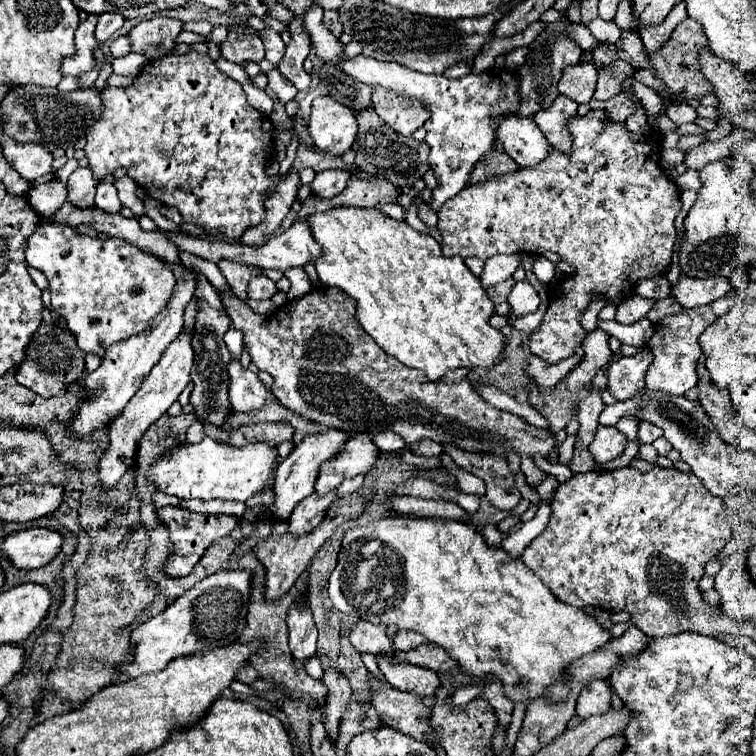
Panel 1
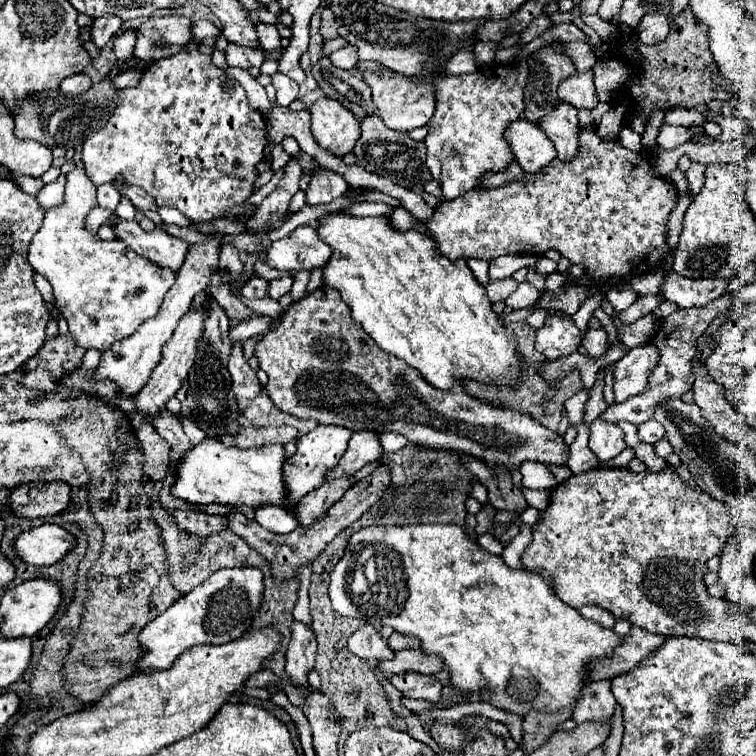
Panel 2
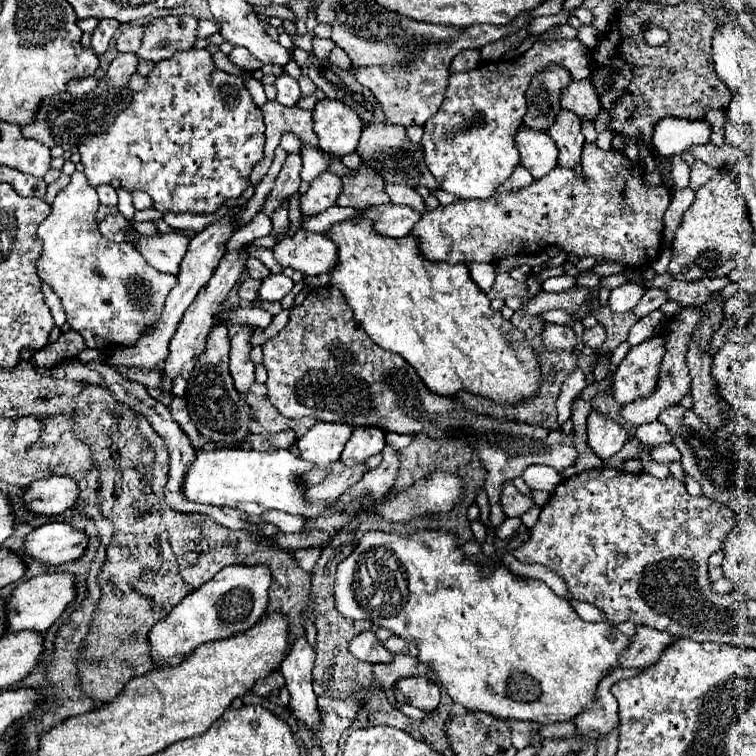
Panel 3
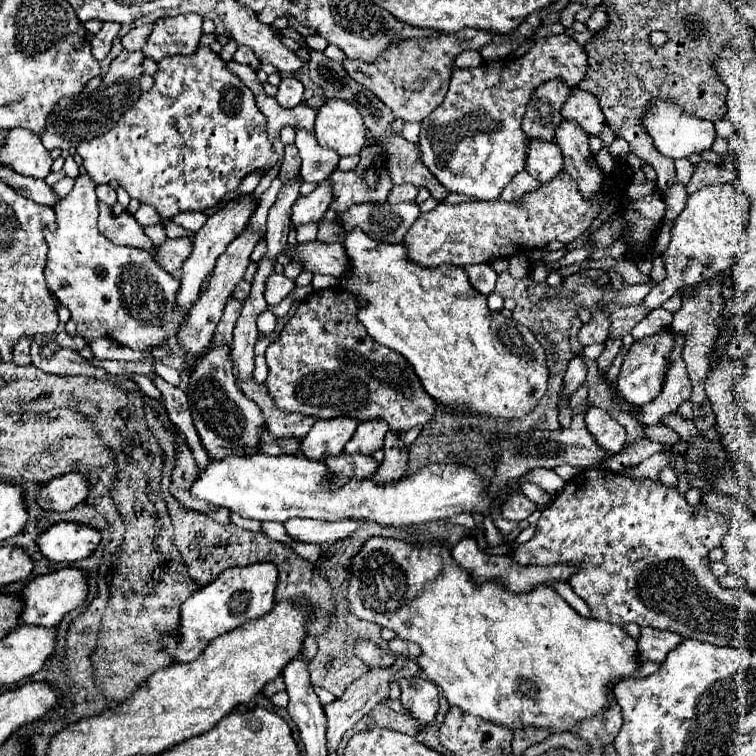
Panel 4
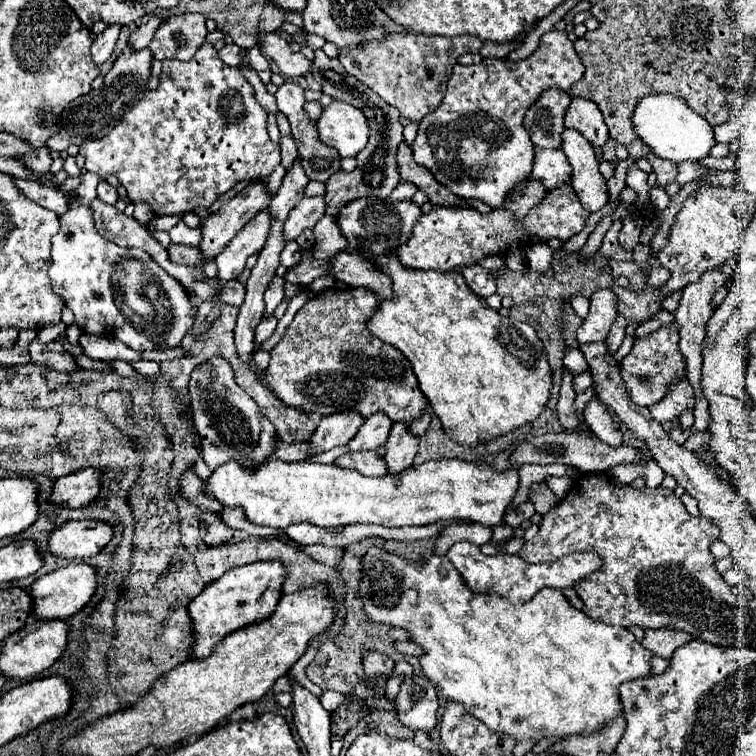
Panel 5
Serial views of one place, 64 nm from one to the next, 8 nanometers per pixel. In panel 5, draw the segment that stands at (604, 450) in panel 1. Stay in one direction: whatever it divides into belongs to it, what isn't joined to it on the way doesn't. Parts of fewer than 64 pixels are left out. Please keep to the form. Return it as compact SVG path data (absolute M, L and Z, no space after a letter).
M596 396L586 404L584 408L584 420L592 434L600 438L608 446L620 446L622 444L622 432L620 426L616 426L612 414L608 412L608 406L602 404Z

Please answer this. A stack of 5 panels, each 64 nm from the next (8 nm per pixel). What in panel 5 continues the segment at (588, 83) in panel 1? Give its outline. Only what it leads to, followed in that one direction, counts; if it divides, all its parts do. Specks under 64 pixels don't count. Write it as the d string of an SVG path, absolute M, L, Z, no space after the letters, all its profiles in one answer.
M572 98L566 112L566 128L578 130L592 146L602 148L608 142L608 128L598 106L586 98Z

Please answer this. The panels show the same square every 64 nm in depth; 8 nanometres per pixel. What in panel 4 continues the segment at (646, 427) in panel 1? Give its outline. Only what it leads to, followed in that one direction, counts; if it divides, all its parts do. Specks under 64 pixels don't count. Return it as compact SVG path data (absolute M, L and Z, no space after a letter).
M650 426L650 428L644 428L644 436L646 438L652 438L652 440L658 440L658 442L664 442L664 444L675 445L680 442L679 435L666 426Z

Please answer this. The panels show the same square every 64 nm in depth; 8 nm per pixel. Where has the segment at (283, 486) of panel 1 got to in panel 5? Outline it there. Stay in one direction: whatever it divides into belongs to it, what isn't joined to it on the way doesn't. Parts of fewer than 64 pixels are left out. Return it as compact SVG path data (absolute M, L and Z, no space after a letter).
M344 410L344 414L322 416L312 440L312 454L332 450L334 446L346 446L364 424L364 418L356 414L356 410Z

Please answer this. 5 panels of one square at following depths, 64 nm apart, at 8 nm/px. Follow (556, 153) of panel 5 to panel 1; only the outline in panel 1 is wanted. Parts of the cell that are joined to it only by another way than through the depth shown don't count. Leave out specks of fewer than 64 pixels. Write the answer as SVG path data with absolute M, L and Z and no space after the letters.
M508 116L500 122L496 136L504 152L514 158L522 168L532 168L550 154L552 146L536 126L534 118Z

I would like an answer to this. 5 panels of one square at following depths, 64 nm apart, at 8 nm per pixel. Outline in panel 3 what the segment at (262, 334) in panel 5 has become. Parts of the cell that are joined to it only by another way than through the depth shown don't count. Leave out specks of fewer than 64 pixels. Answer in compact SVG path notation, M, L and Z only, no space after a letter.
M239 306L230 309L230 319L233 323L233 326L230 326L228 329L228 335L231 338L240 330L242 325L251 325L256 328L266 328L273 320L273 316L258 307L248 306L242 307Z

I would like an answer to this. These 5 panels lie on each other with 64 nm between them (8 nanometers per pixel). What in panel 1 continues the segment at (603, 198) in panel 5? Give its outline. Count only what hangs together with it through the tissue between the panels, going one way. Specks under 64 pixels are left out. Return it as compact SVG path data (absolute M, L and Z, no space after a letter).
M558 96L554 104L548 110L540 110L534 120L538 128L544 132L546 140L552 144L554 150L560 150L562 154L570 152L572 148L572 134L568 130L568 120L576 116L578 104L572 102L566 96Z

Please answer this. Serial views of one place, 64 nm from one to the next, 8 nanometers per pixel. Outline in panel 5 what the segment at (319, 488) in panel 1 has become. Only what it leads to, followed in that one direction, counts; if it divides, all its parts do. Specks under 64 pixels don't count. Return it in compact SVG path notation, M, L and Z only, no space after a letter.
M372 414L372 418L366 418L366 422L360 426L358 434L350 440L350 450L376 450L378 446L386 444L392 420L386 414Z

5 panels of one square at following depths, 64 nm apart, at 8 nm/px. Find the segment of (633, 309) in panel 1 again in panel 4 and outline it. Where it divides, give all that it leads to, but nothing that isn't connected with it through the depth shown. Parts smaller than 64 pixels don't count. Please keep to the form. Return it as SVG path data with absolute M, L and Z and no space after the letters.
M732 184L704 186L688 196L684 210L672 226L670 246L662 252L666 266L666 280L650 290L644 298L644 306L650 310L662 306L684 286L696 286L706 278L730 270L746 252L746 228L748 228L750 202L744 192L738 192Z

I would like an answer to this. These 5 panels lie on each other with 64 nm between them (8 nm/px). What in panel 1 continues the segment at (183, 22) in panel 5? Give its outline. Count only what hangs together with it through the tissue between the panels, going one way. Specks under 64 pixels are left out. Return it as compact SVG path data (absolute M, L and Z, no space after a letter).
M150 18L140 22L130 30L132 52L146 56L148 60L156 60L174 50L176 38L182 32L182 20L178 18Z

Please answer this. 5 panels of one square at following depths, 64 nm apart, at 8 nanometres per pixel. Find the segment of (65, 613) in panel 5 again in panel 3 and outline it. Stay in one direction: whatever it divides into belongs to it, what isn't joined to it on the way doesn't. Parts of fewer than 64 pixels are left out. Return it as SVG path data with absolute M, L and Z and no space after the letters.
M68 572L42 574L18 584L18 588L6 600L8 632L22 632L22 630L46 632L62 616L62 612L74 598L76 598L76 578Z

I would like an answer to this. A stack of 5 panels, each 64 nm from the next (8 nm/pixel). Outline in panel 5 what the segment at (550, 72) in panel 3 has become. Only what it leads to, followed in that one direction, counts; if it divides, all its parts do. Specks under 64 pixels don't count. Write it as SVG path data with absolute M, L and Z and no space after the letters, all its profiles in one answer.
M546 90L528 108L524 128L536 148L560 148L564 132L564 114L570 106L570 96L562 90Z

